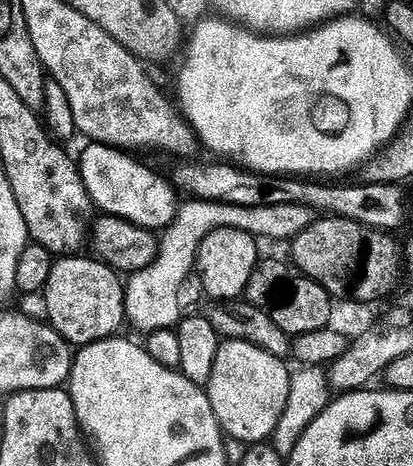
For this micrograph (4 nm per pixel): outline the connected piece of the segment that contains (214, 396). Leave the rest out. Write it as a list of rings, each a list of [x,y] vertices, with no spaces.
[[[221,341],[206,393],[220,429],[231,441],[264,444],[272,438],[290,398],[293,375],[288,372],[288,364],[249,342]]]

